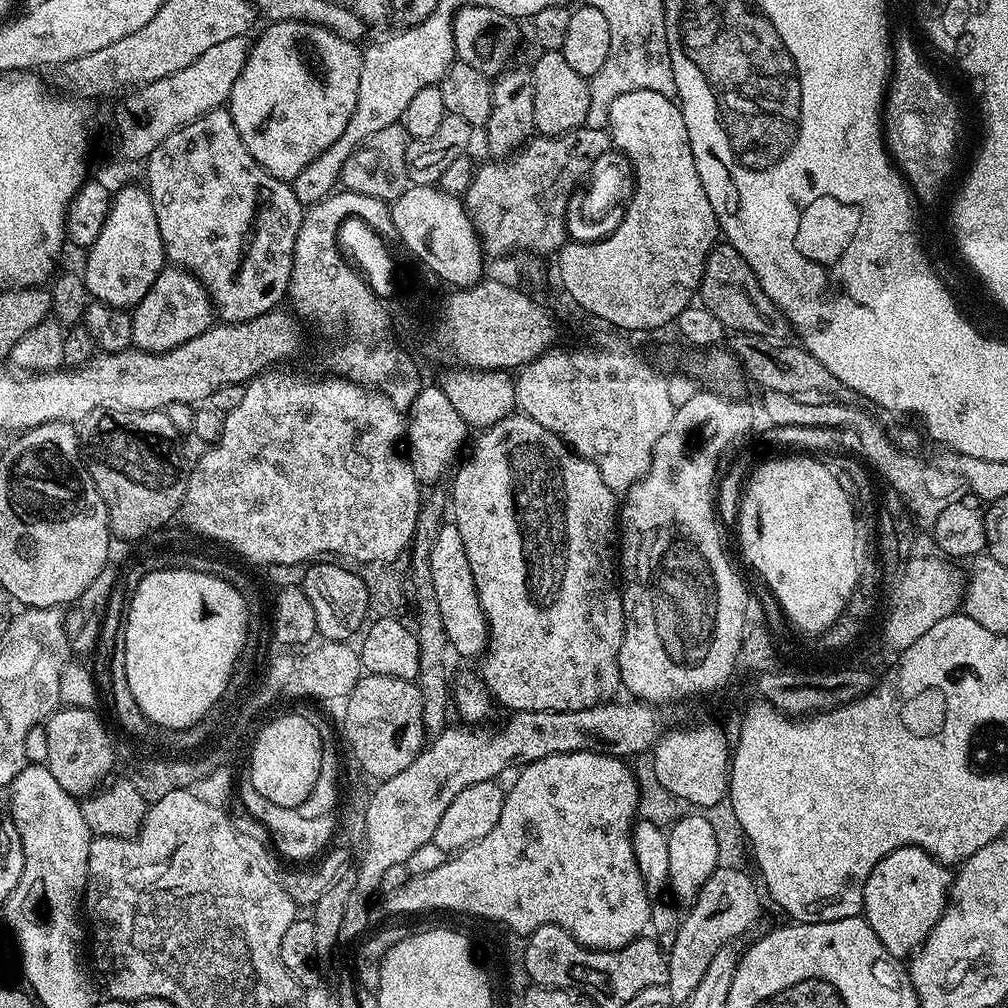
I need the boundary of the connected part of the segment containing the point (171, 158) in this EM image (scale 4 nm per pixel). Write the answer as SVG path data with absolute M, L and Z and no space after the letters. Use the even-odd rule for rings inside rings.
M227 107L215 108L205 116L198 117L194 122L183 124L174 130L160 145L149 154L146 161L148 167L148 181L146 187L150 198L154 202L154 216L158 218L158 232L162 234L165 257L173 265L179 266L185 272L191 272L197 280L203 284L212 299L212 307L218 313L219 319L225 324L241 324L247 320L258 318L262 314L273 311L281 299L287 297L292 267L294 266L294 242L298 238L298 230L304 221L305 205L298 202L291 183L287 180L279 180L269 174L258 161L246 150L238 130L234 126L234 118Z

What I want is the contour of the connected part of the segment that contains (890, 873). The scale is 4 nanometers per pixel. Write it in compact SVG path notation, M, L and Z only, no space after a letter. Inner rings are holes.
M899 848L874 866L864 887L862 915L891 956L911 957L924 943L948 905L953 879L949 865L940 863L920 848Z

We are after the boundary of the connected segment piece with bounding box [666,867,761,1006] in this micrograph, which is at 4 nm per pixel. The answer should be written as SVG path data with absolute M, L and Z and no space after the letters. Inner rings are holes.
M717 867L710 878L706 878L706 886L698 894L698 898L687 909L684 921L672 940L672 949L667 949L668 957L668 989L672 991L673 1005L683 1005L690 993L698 990L698 982L702 982L702 974L710 966L714 954L718 950L729 947L735 936L740 936L760 916L761 889L740 868L722 869Z

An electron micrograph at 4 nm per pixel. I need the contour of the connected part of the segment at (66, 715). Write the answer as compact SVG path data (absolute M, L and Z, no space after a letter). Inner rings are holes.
M59 707L46 721L48 733L46 767L54 778L58 778L58 786L71 796L87 798L101 787L113 775L112 767L116 764L116 752L112 749L112 736L106 725L100 721L91 707Z

